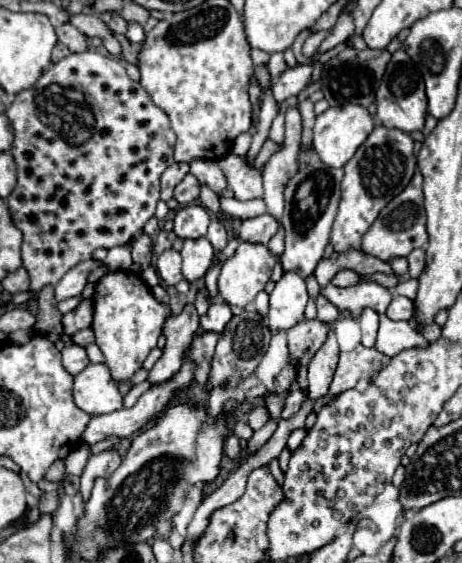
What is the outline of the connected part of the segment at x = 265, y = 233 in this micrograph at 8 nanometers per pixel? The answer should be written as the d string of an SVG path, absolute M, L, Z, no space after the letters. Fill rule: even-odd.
M262 214L262 216L256 216L256 218L242 220L238 236L242 240L248 240L248 242L268 244L270 238L278 232L278 228L280 228L280 222L272 214Z

